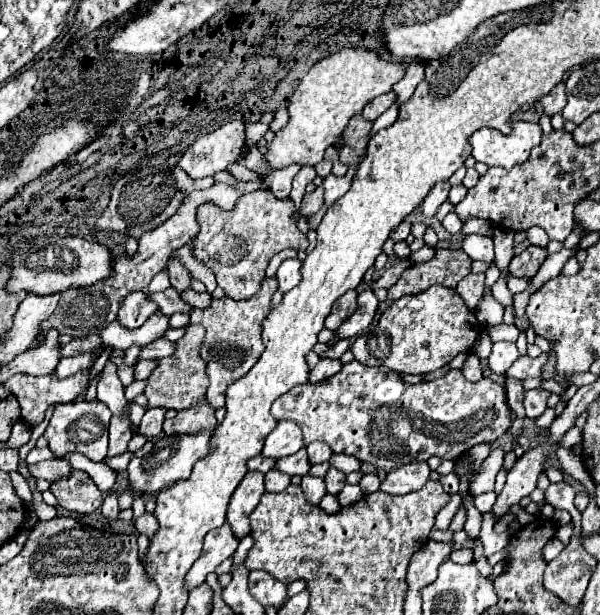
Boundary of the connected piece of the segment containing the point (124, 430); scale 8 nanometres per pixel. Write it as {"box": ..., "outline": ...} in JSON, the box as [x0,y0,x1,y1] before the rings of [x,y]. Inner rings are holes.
{"box":[108,402,132,458],"outline":[[[130,402],[124,408],[124,414],[120,416],[112,416],[110,418],[110,446],[108,446],[108,458],[124,454],[128,450],[128,442],[132,438],[132,430],[130,430],[130,420],[128,420],[128,410],[130,410]]]}

